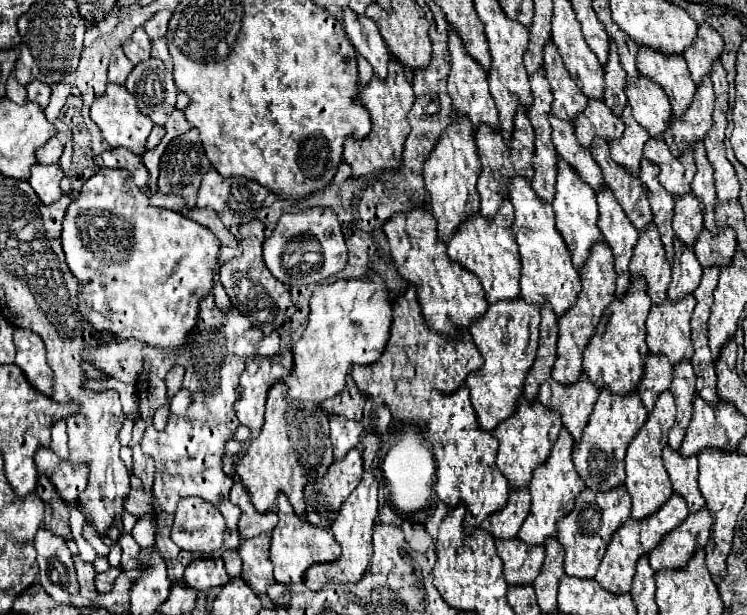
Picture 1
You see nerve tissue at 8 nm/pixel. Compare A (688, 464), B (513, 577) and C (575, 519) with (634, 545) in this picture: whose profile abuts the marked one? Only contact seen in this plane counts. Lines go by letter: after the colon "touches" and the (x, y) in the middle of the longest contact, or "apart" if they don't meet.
A: touches (684, 499)
B: apart
C: touches (608, 544)

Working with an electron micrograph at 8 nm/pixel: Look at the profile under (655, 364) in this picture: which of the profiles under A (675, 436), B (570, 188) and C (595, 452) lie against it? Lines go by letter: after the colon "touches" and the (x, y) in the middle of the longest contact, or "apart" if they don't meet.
A: touches (671, 376)
B: apart
C: touches (642, 401)

